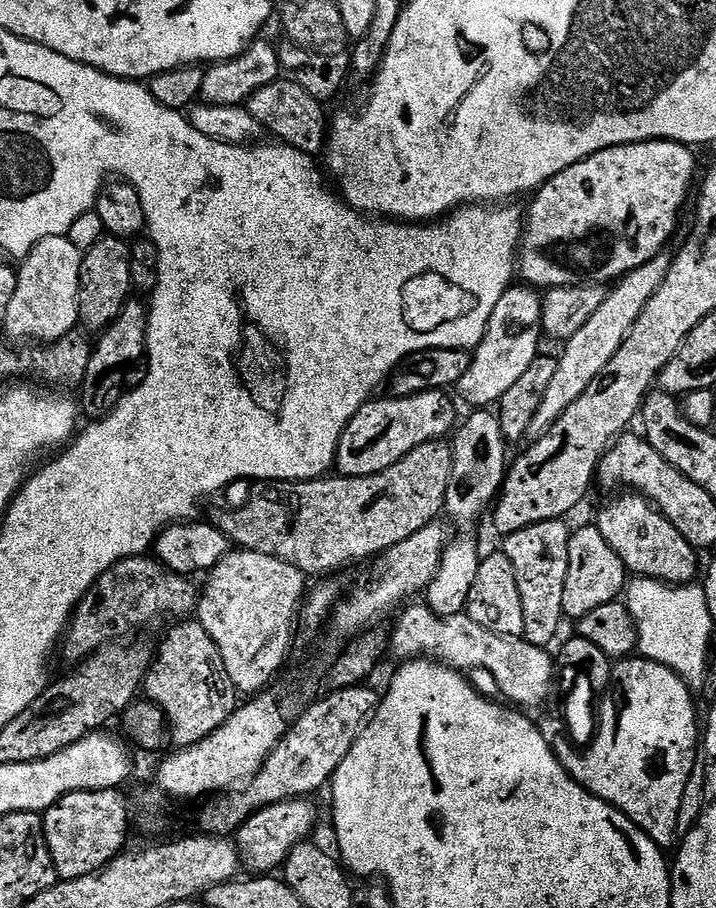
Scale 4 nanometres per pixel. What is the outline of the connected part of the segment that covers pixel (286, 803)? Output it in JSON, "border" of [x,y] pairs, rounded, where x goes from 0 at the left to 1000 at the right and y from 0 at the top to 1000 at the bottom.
{"border":[[[430,879],[416,881],[395,881],[387,885],[372,888],[360,892],[346,902],[328,917],[327,928],[330,937],[335,939],[335,949],[345,959],[352,963],[380,963],[395,953],[397,946],[402,944],[405,936],[413,930],[429,926],[441,907],[441,894],[436,891],[437,882]]]}

